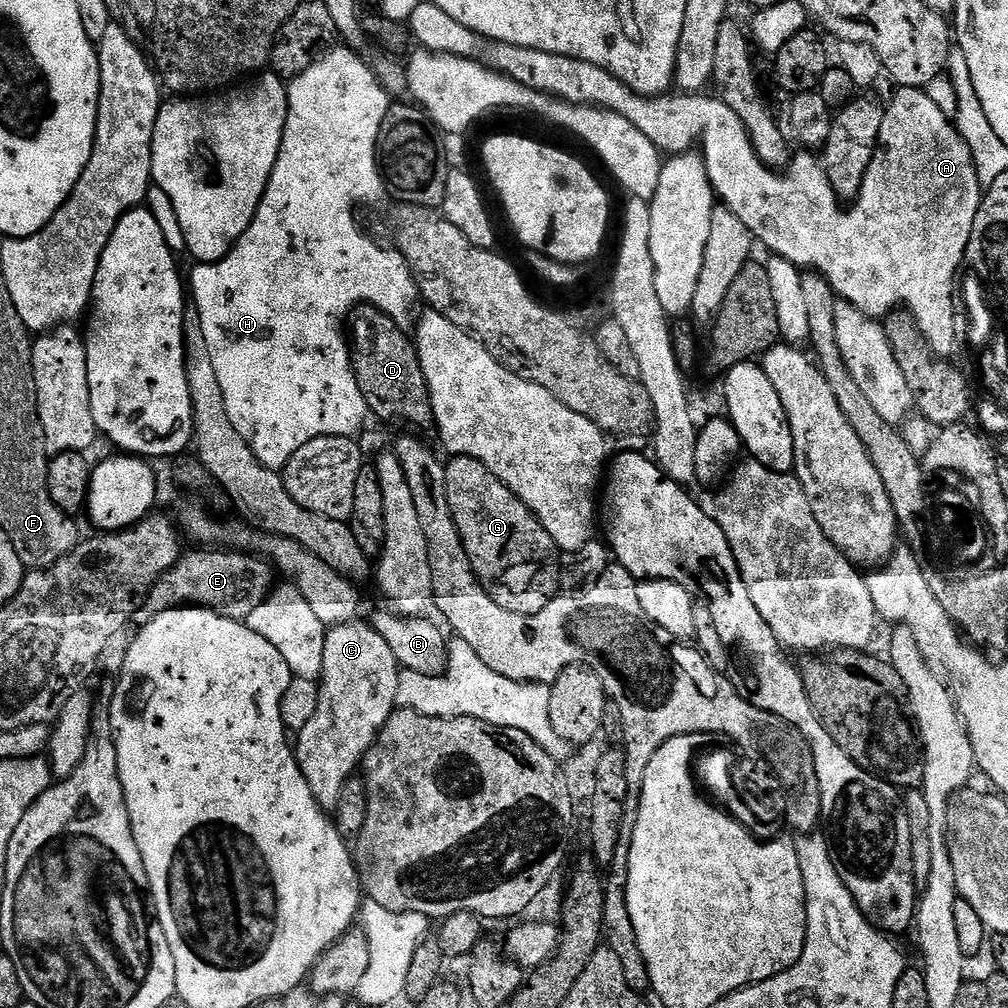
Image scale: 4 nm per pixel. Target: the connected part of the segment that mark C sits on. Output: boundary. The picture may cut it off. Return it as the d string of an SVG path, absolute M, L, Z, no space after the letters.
M357 618L348 624L333 624L325 631L322 670L318 681L318 710L314 710L314 718L302 726L298 746L294 749L298 766L306 778L306 786L310 786L310 794L314 794L318 806L329 814L335 813L342 786L346 786L351 776L357 775L364 757L371 753L372 743L376 741L380 728L398 707L396 695L402 671L400 663L394 658L390 646L386 646L382 634L378 634L371 623L364 621L363 624L362 620Z

